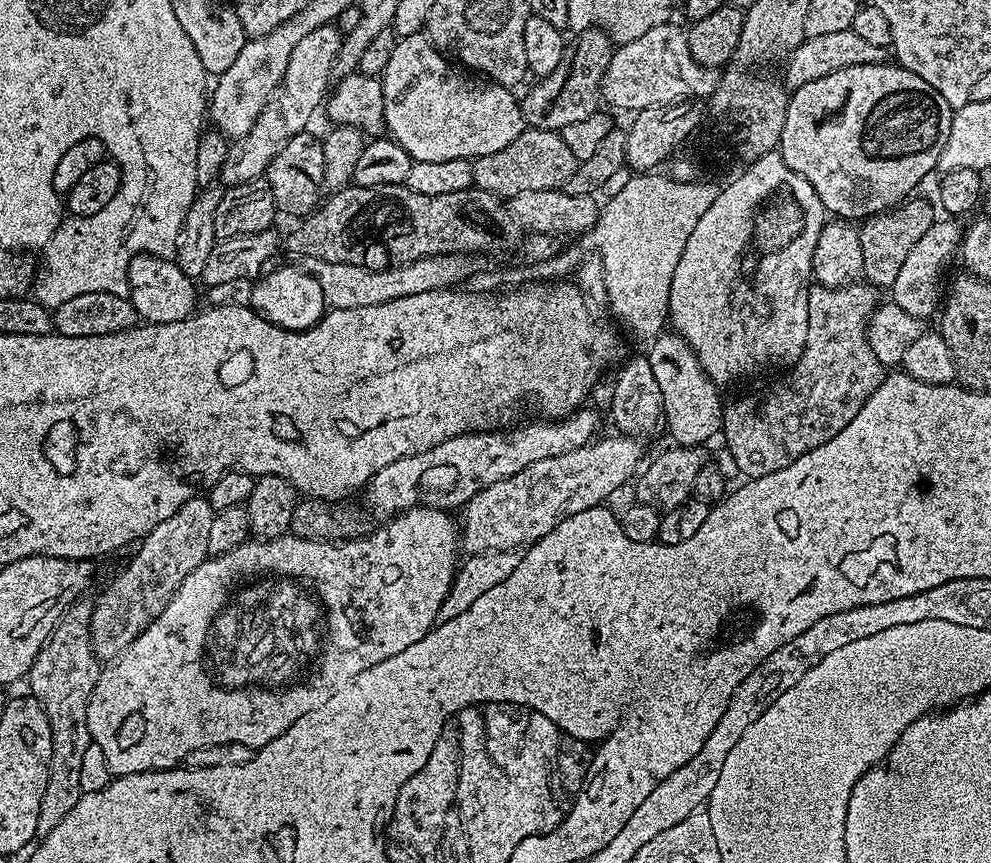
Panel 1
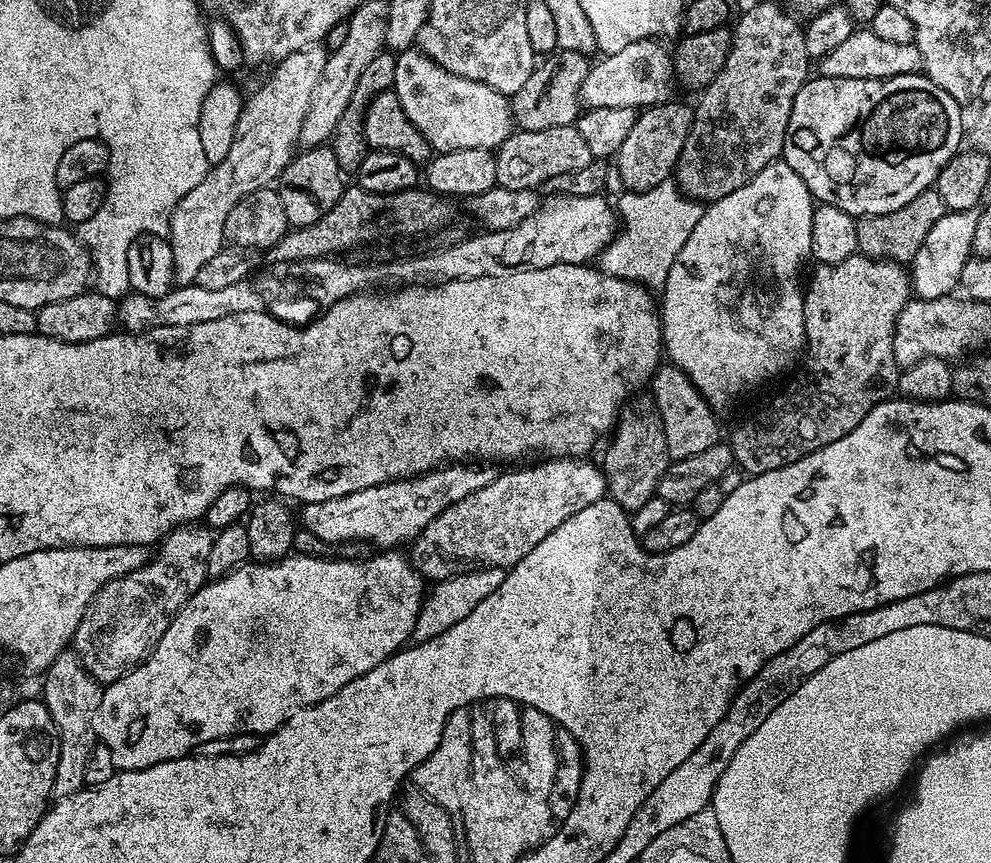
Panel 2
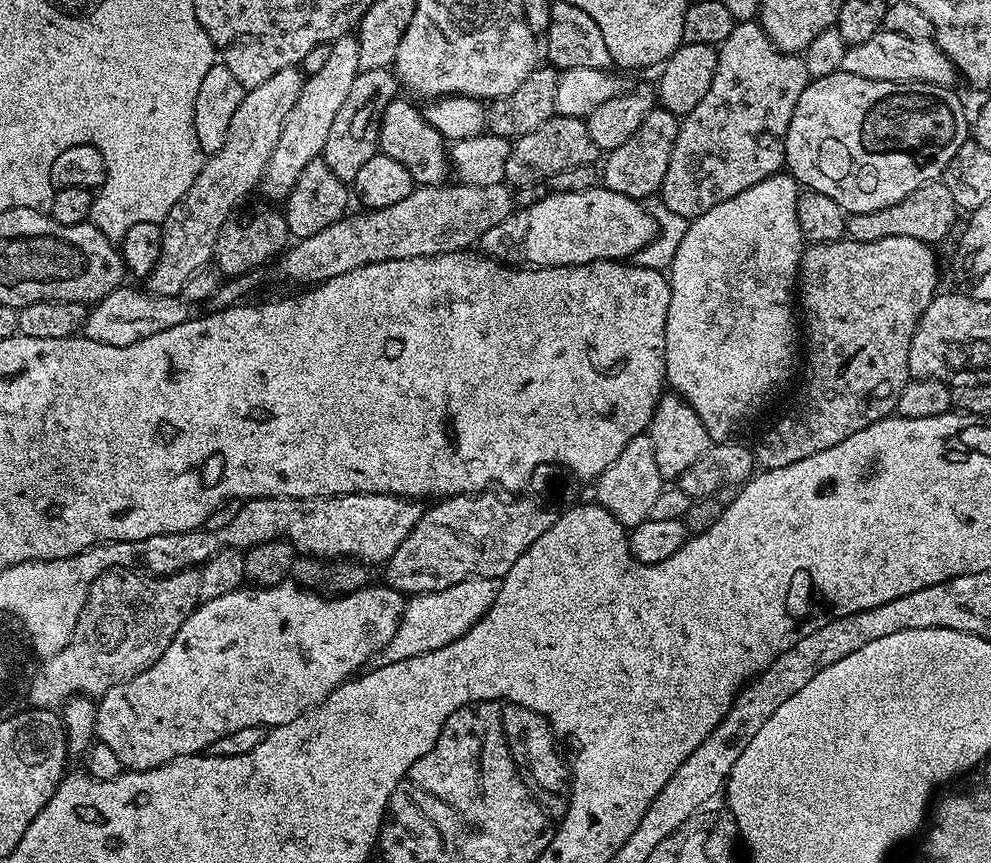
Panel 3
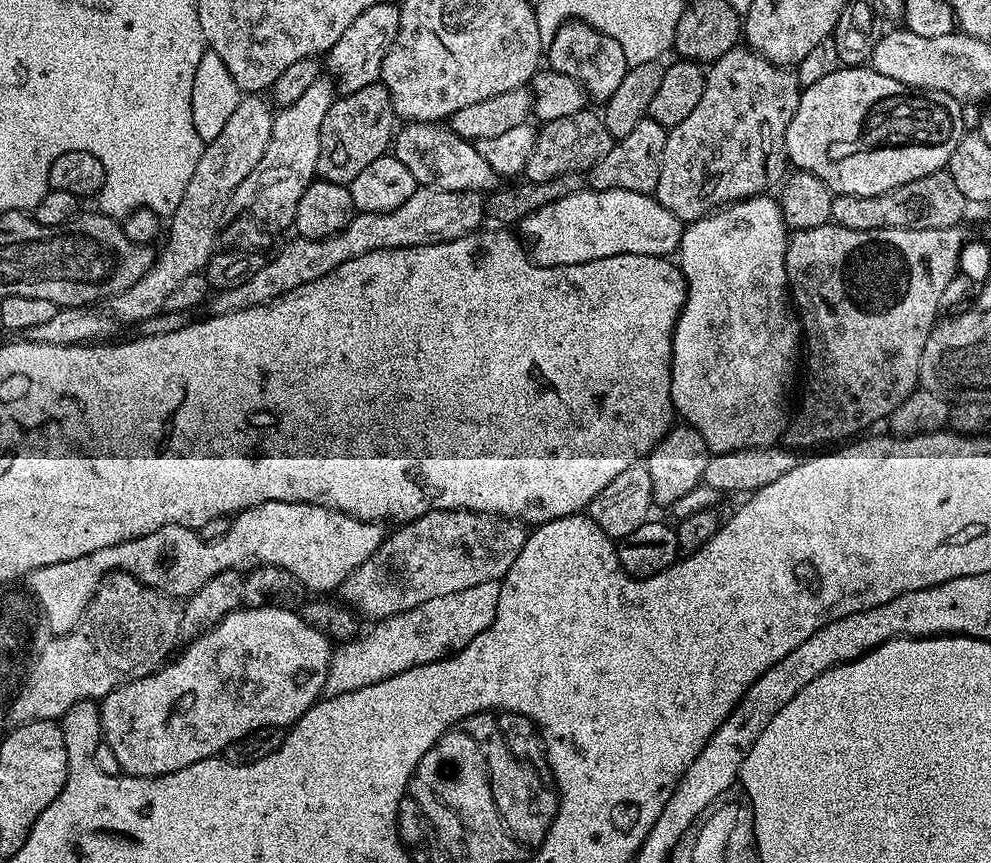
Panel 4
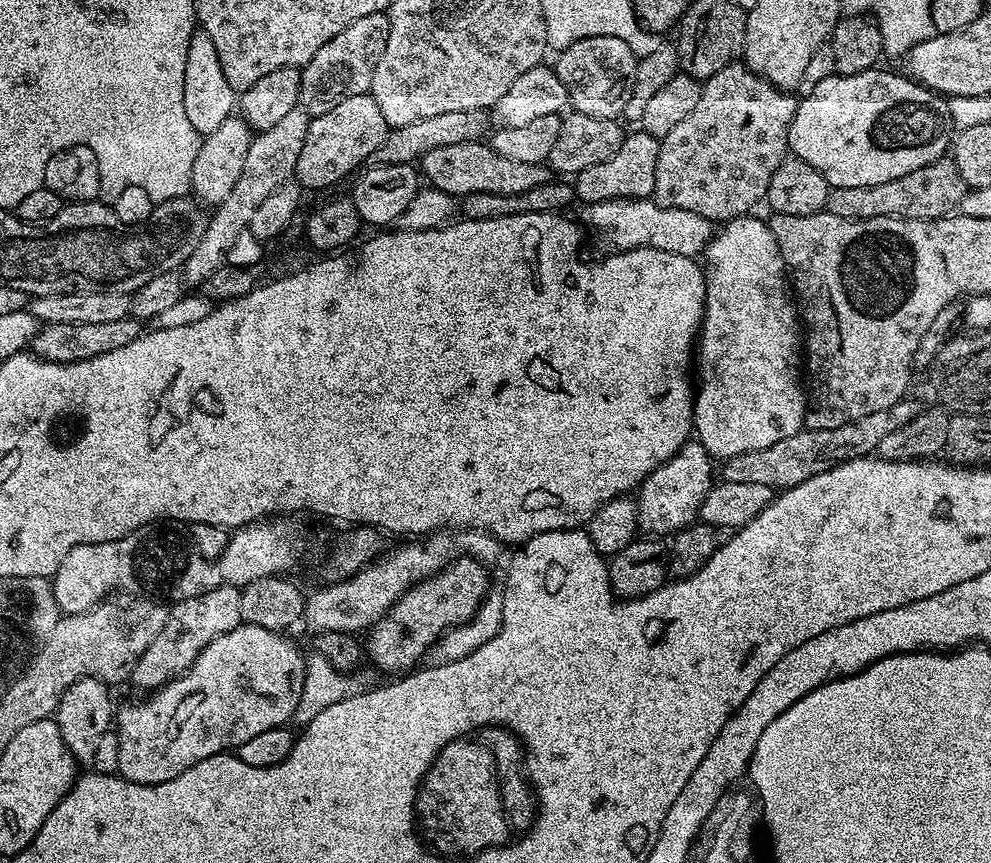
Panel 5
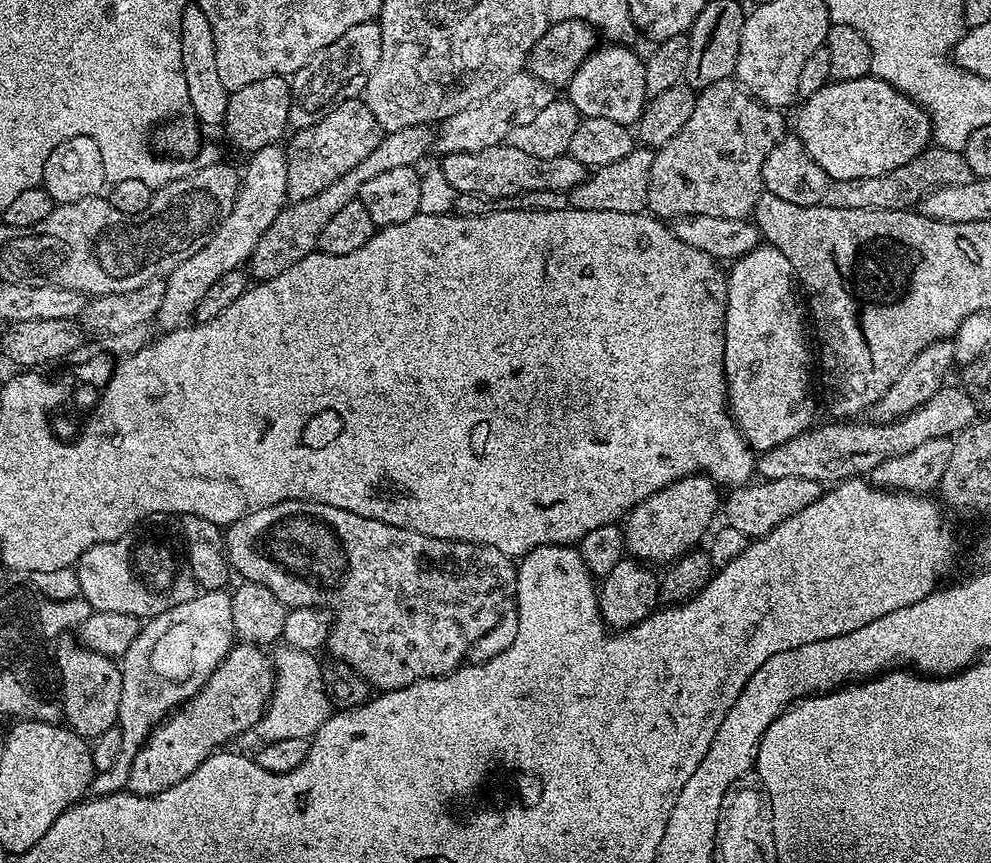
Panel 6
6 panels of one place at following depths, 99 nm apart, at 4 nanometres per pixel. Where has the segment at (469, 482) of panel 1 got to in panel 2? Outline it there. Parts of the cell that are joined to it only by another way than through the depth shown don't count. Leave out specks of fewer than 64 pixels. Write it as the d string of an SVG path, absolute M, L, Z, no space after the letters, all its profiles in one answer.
M452 462L421 476L409 476L407 480L391 480L366 490L354 490L326 502L303 505L298 512L302 528L312 536L328 544L344 544L347 540L365 540L377 544L380 550L396 550L399 544L407 545L427 524L434 522L454 502L474 494L480 487L492 482L494 472L488 466L476 466L468 462Z

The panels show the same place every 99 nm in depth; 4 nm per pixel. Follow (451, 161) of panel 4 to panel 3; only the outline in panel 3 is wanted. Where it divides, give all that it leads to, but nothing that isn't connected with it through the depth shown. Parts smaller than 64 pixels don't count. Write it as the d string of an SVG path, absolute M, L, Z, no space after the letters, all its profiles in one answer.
M397 98L386 106L383 120L379 128L379 151L400 162L410 171L415 185L428 186L443 183L450 172L447 143L428 122L425 121L423 111L411 104L411 99Z

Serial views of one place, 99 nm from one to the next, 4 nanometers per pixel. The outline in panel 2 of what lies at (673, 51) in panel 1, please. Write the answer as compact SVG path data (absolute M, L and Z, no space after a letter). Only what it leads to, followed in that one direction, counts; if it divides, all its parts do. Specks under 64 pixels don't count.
M655 39L639 40L630 46L626 46L626 50L622 50L618 54L610 54L600 58L600 61L593 63L588 69L586 78L580 86L580 103L585 109L605 108L606 106L626 106L627 108L635 108L643 110L651 108L653 104L663 104L669 99L671 88L674 88L674 73L672 71L672 57L669 49L664 49L663 43L657 42Z

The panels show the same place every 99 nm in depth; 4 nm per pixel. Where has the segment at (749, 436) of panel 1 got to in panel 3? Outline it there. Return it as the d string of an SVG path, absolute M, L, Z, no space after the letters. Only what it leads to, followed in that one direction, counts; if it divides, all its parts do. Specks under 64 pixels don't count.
M887 236L878 242L858 242L851 238L841 238L829 244L809 243L804 253L800 255L800 271L798 273L798 304L802 309L802 316L808 319L808 381L800 388L800 401L777 422L773 428L768 428L760 436L760 441L754 444L754 455L757 465L761 469L781 468L790 466L794 462L802 462L802 458L810 458L810 454L822 454L822 450L830 450L830 446L838 446L838 442L846 442L850 434L858 434L866 426L895 413L898 398L902 390L908 385L908 358L910 356L910 342L916 333L916 323L921 314L930 306L933 296L937 295L936 288L936 256L933 249L918 238L909 236Z

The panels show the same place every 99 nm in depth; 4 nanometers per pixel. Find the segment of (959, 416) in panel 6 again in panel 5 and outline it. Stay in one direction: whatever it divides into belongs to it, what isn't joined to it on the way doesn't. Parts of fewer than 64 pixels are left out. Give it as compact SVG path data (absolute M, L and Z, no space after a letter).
M905 398L886 410L877 410L874 414L866 414L866 418L858 418L858 422L846 422L846 426L834 426L826 430L805 426L798 434L790 434L790 438L782 438L782 442L774 442L774 446L750 450L747 454L738 454L723 461L723 479L730 482L754 482L774 490L793 488L806 482L806 478L814 478L814 474L822 474L848 460L857 460L860 456L873 455L887 436L906 426L906 422L914 419L921 410L922 404Z

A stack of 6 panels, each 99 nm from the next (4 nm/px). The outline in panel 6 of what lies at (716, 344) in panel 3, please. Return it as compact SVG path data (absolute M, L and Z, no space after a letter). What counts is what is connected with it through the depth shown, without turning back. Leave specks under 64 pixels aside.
M764 242L761 243L760 247L750 250L750 254L746 254L742 259L735 261L731 268L727 273L728 302L726 304L726 318L724 319L724 380L728 383L728 411L731 412L732 419L736 421L741 434L747 438L749 446L757 453L761 453L770 450L774 446L782 446L782 442L790 442L790 438L807 432L809 428L813 427L814 421L817 419L817 417L815 418L816 404L818 408L817 397L816 400L812 397L814 356L813 353L812 356L808 353L808 340L804 337L806 312L802 307L802 296L798 291L797 278L792 272L792 267L790 266L790 261L786 258L786 254L782 254L782 250L778 250L773 244Z

